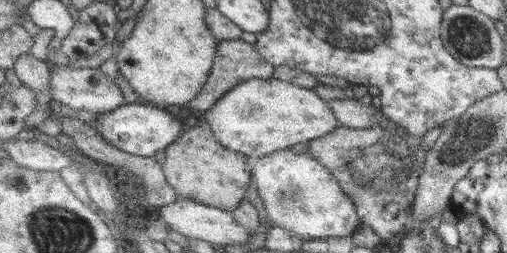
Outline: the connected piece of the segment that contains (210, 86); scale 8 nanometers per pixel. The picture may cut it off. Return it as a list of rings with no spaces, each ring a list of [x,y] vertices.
[[[225,40],[219,41],[217,46],[216,63],[213,66],[212,75],[209,77],[205,88],[195,100],[189,103],[189,106],[197,112],[206,112],[209,108],[216,106],[219,100],[228,95],[233,88],[243,84],[249,79],[268,79],[273,77],[275,66],[265,61],[265,57],[261,55],[255,44],[243,42],[243,40]]]

